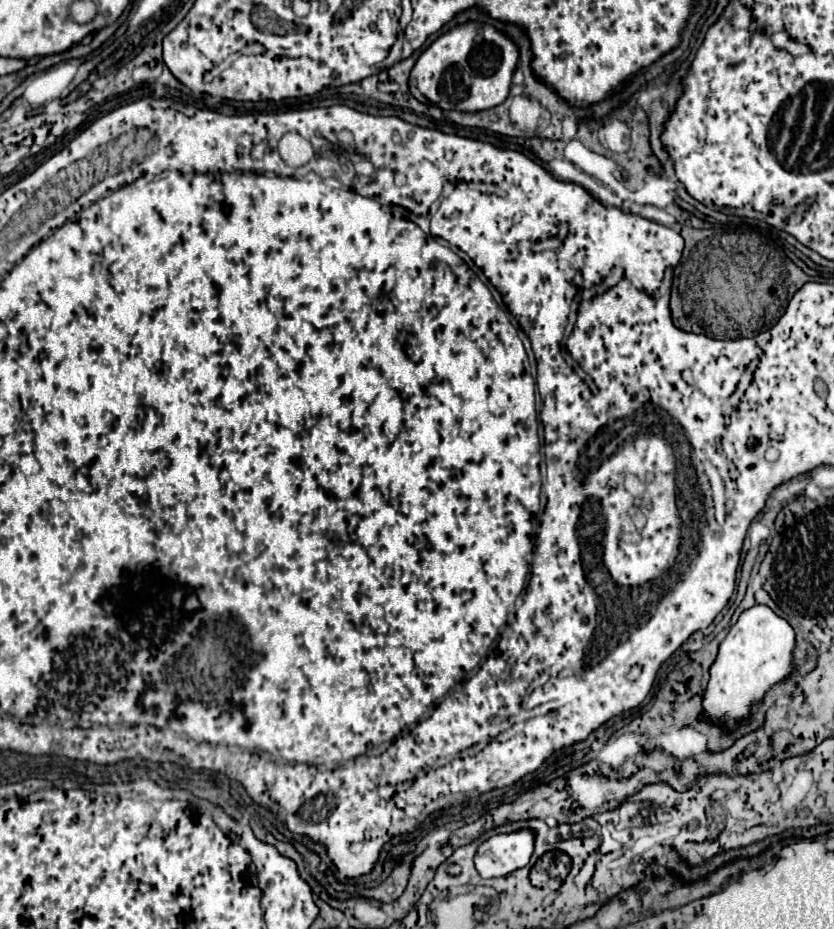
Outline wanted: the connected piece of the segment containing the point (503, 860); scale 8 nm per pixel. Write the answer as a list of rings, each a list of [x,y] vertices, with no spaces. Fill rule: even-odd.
[[[521,828],[509,834],[495,834],[481,842],[475,854],[475,868],[481,878],[505,876],[527,866],[535,844],[535,830]]]

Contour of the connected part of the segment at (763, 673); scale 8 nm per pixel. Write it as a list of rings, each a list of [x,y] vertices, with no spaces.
[[[753,606],[745,610],[737,624],[729,630],[719,646],[719,656],[711,666],[709,686],[705,690],[703,708],[709,718],[717,718],[727,728],[735,728],[739,720],[749,714],[749,706],[761,700],[765,692],[791,674],[791,652],[795,646],[795,632],[787,620],[779,618],[767,606]]]

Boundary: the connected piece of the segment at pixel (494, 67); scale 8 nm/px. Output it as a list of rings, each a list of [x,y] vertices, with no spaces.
[[[471,20],[441,34],[419,56],[409,76],[409,90],[419,102],[431,102],[443,110],[487,110],[509,96],[517,60],[519,48],[507,34],[499,32],[495,26]]]

